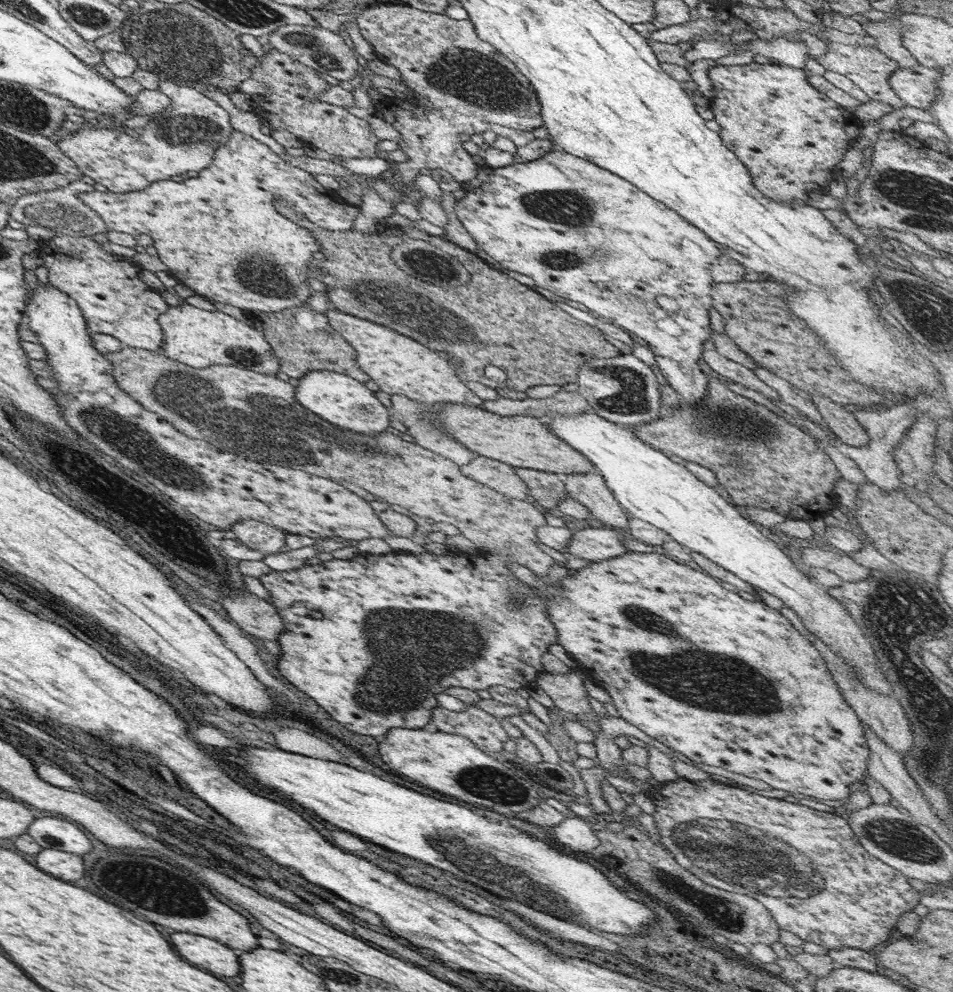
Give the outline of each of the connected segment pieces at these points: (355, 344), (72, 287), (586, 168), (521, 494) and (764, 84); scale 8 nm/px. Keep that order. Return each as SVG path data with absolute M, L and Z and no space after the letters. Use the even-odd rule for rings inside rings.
M328 309L325 312L330 327L339 333L351 346L356 354L357 366L362 368L376 382L380 391L390 395L403 395L425 405L456 402L479 406L482 400L460 380L457 370L446 359L426 346L396 334L384 326L373 324L350 316L342 310Z
M106 262L90 264L90 274L72 278L70 274L50 272L49 284L66 292L72 300L77 302L81 313L86 319L89 333L112 335L126 347L162 352L163 333L158 316L162 316L170 305L164 301L160 292L152 289L140 279L142 268L135 264L130 266L126 262L112 262L112 272Z
M556 147L544 154L542 158L538 158L538 160L525 161L523 163L514 162L510 166L503 166L502 168L485 167L485 169L478 171L477 178L473 179L472 182L464 181L461 183L461 188L466 191L466 195L456 200L454 206L455 213L462 226L466 228L470 236L476 241L484 257L498 267L508 268L514 270L514 272L520 272L524 276L530 276L535 282L535 288L539 291L545 293L550 290L564 299L577 301L583 304L583 306L588 307L592 313L600 314L604 318L610 318L612 323L618 327L626 329L630 333L634 333L636 336L644 339L650 345L651 352L655 355L657 372L670 383L671 388L674 388L682 403L691 404L692 407L700 406L699 402L705 398L708 378L710 376L700 370L698 360L703 356L703 351L705 350L704 343L711 339L711 334L713 333L712 328L710 328L708 312L712 309L714 302L711 293L714 290L715 282L712 276L710 276L708 266L712 264L712 261L726 255L724 245L718 244L718 242L709 238L705 232L702 232L694 224L690 224L678 212L670 210L668 206L658 200L654 200L649 194L640 192L634 184L630 184L624 178L620 178L617 174L596 166L593 162L578 158ZM562 224L564 226L572 226L576 232L582 232L582 234L564 234ZM553 226L554 232L550 236L554 240L564 238L564 236L572 238L572 240L566 240L566 244L564 244L566 248L544 248L544 228L552 228Z
M480 455L461 467L462 473L468 478L485 484L510 498L526 501L530 495L529 490L516 470L516 467Z
M753 62L742 66L716 65L708 70L708 76L712 81L715 93L714 100L710 107L714 113L714 119L722 126L722 140L724 140L724 144L726 144L732 152L736 152L736 156L746 164L746 168L750 170L752 180L754 180L758 191L762 191L764 195L770 196L772 201L782 201L786 203L788 203L788 201L792 201L792 203L800 201L802 203L808 203L808 197L816 192L820 192L820 188L828 185L828 181L836 176L837 165L842 160L845 150L849 149L850 143L852 143L860 133L860 118L858 118L851 109L845 109L842 105L826 96L826 94L810 85L810 83L808 83L808 76L804 71L798 68L792 68L792 66Z

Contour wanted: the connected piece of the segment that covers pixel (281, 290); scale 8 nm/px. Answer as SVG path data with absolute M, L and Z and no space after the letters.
M234 129L228 142L214 150L210 166L201 170L197 177L185 178L183 182L172 179L153 182L144 190L129 193L88 190L76 194L102 217L108 230L126 232L133 237L138 234L150 236L157 256L166 264L170 274L196 294L236 306L244 312L256 310L266 314L307 303L310 262L314 261L312 254L321 248L311 232L276 212L276 207L272 206L276 196L292 200L304 210L310 222L328 230L352 230L354 220L360 214L359 207L326 189L314 179L314 174L292 166L266 144Z

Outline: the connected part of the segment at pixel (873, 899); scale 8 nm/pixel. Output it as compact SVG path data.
M686 779L676 780L676 782L664 782L660 787L655 788L650 794L651 801L655 805L654 822L659 831L660 842L671 852L680 866L689 870L694 876L704 883L719 887L720 890L727 889L743 895L750 895L750 898L759 899L776 918L779 926L784 930L789 930L799 936L803 941L814 942L828 950L840 950L840 948L858 948L870 952L872 948L882 946L892 936L898 916L912 912L915 906L920 903L920 892L912 887L908 878L903 874L882 862L879 858L872 856L858 841L849 821L844 820L836 814L829 814L820 810L812 810L808 806L802 806L792 799L776 799L762 796L757 793L748 792L738 786L726 785L718 781L701 780L689 781Z

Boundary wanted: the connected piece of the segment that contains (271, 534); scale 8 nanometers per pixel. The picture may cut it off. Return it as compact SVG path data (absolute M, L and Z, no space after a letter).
M240 520L230 528L237 539L242 541L250 550L262 552L264 556L282 554L286 540L282 530L276 530L264 522L254 520Z

